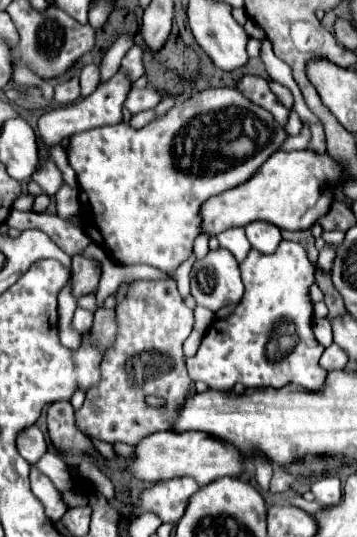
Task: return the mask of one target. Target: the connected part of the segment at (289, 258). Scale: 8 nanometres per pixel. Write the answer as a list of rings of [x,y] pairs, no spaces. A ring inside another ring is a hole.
[[[282,241],[270,255],[252,249],[240,265],[240,271],[246,293],[228,319],[218,319],[208,327],[198,353],[186,359],[190,379],[204,381],[216,391],[230,391],[236,383],[242,383],[244,387],[282,387],[296,383],[310,391],[320,389],[328,371],[318,363],[324,347],[312,333],[312,301],[308,297],[308,287],[314,283],[314,267],[310,265],[302,245]],[[284,321],[294,323],[298,343],[280,361],[274,361],[268,359],[266,345],[276,327]]]

